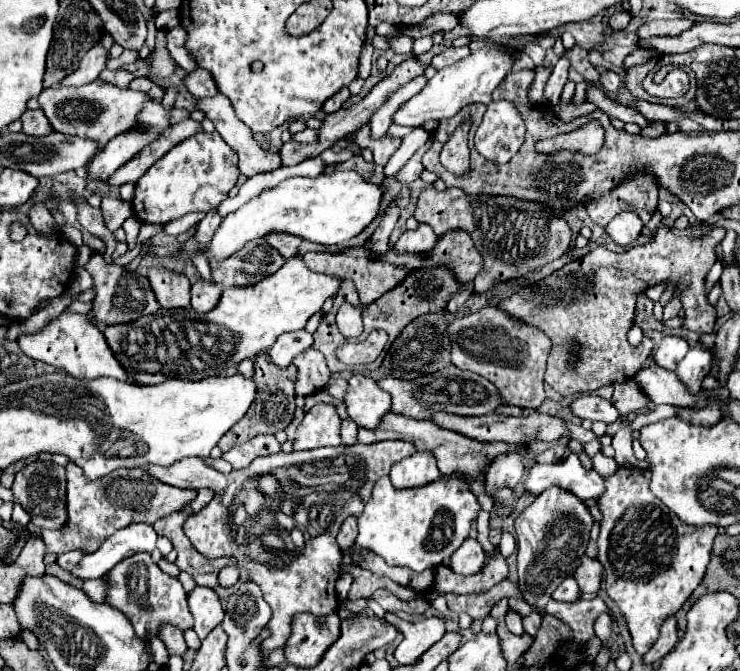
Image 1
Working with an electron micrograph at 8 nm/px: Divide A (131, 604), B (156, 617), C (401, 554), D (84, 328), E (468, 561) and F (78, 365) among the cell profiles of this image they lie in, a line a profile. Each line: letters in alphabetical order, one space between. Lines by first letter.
A B
C
D F
E

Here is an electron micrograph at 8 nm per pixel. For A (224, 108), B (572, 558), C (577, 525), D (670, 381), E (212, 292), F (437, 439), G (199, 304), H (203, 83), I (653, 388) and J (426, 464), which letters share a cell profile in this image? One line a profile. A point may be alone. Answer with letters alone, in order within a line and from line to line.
A
B C
D I
E G
F
H
J

